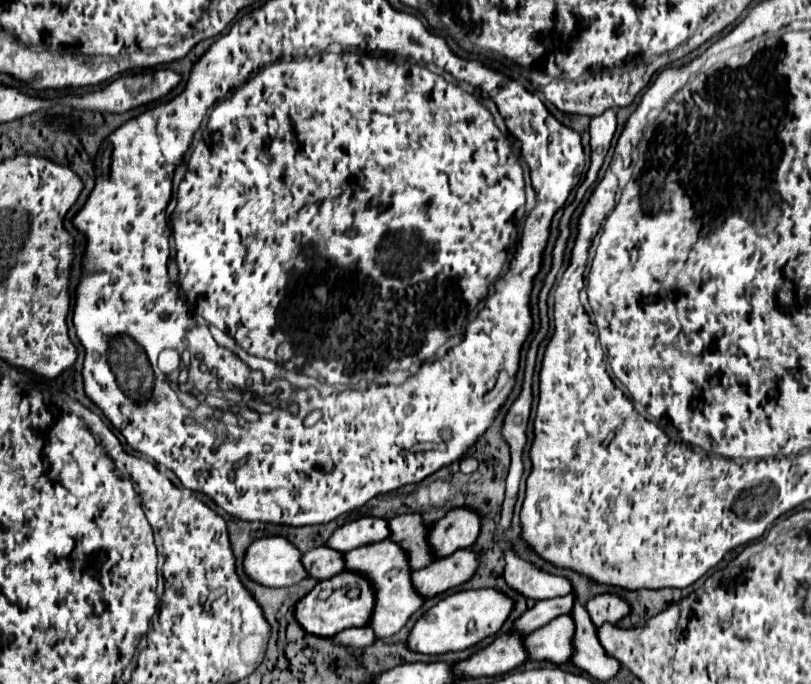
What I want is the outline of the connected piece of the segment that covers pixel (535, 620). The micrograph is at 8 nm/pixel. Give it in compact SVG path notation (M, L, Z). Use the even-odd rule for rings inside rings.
M568 594L562 598L552 598L552 600L540 600L534 604L534 608L526 610L512 624L512 632L518 632L520 636L528 636L530 632L546 626L550 620L554 620L562 614L570 614L572 604L574 604L574 594Z

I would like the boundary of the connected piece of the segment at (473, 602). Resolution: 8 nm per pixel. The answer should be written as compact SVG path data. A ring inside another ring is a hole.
M484 588L484 590L462 590L446 596L432 608L428 608L414 624L414 628L408 634L408 648L412 652L420 654L446 654L446 652L458 652L474 646L486 636L496 634L502 624L506 622L508 614L512 610L512 600L498 590ZM474 622L476 630L468 632L468 624Z

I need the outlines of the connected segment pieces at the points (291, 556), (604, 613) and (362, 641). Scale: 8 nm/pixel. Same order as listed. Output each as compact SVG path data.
M282 536L254 540L244 556L244 572L250 580L270 586L294 586L306 578L306 570L300 562L302 554L294 544Z
M600 594L588 600L588 614L594 626L602 626L604 622L616 624L628 614L628 604L618 594Z
M346 628L344 632L338 632L336 636L332 636L334 644L344 644L344 648L366 648L370 646L376 636L370 628Z

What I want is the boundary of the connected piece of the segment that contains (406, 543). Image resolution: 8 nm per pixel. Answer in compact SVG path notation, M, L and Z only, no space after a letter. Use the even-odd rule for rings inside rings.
M402 514L392 520L388 520L390 536L388 540L398 542L408 552L408 562L412 564L412 570L426 568L430 562L434 562L434 556L430 552L426 534L428 528L422 524L420 514Z

